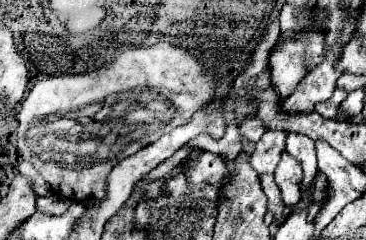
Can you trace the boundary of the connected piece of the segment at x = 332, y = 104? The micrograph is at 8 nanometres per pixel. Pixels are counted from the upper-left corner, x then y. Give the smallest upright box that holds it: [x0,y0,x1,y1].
[314,89,350,121]

